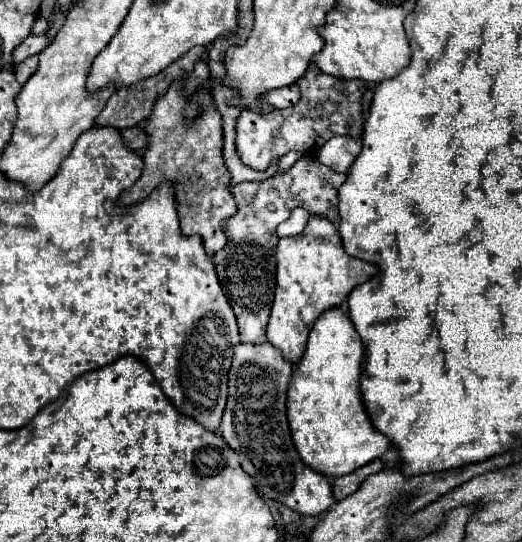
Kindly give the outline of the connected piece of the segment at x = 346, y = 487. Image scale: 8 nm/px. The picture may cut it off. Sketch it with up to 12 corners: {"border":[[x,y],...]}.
{"border":[[381,459],[333,479],[337,501],[355,493],[369,475],[383,469]]}

